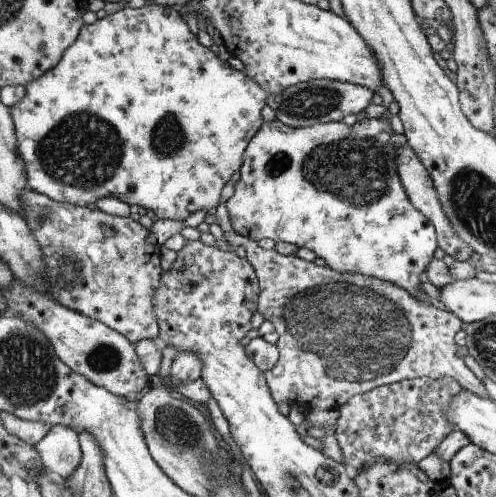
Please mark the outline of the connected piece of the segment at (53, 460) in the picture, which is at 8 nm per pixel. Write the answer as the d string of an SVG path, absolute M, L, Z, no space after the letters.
M52 425L34 447L46 470L57 472L65 480L71 477L82 462L79 434L70 427Z

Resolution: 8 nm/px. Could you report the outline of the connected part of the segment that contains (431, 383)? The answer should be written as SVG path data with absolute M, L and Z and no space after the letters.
M418 377L404 379L396 384L380 385L366 394L353 396L338 408L340 417L337 420L336 437L345 458L344 464L351 464L357 469L367 469L367 466L378 461L420 462L422 458L435 452L444 438L456 429L453 422L449 421L447 411L456 393L462 390L464 389L461 384L452 377Z

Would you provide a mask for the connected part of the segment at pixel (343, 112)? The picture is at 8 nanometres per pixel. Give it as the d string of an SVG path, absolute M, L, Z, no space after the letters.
M312 79L298 83L283 90L280 94L267 96L267 105L273 110L274 116L285 125L305 127L316 123L342 121L348 114L360 114L371 104L372 92L367 86L342 82L338 79Z

